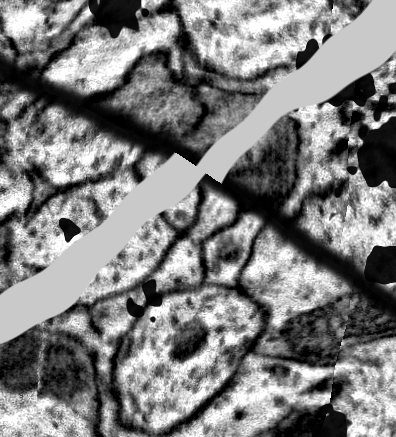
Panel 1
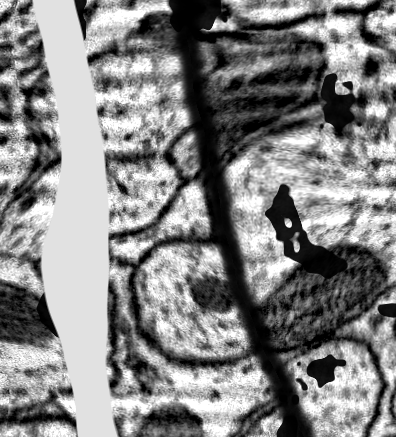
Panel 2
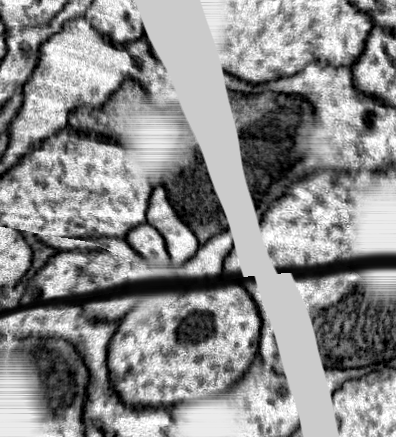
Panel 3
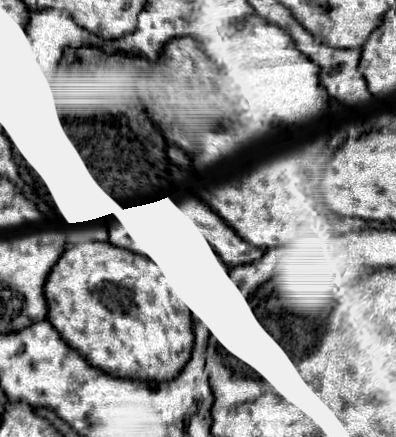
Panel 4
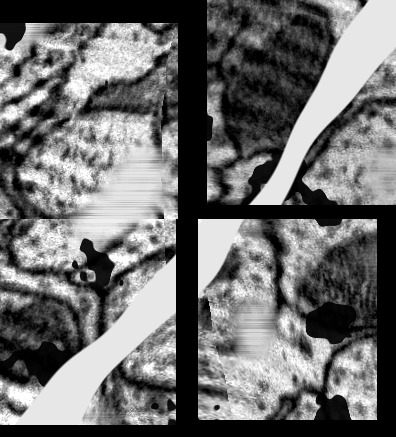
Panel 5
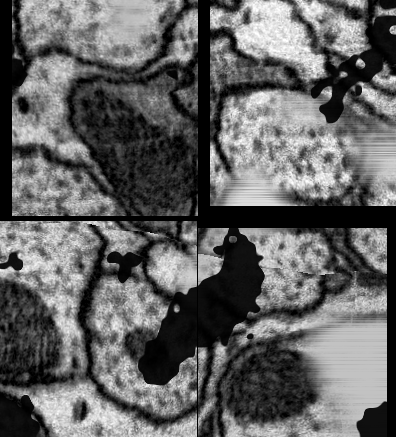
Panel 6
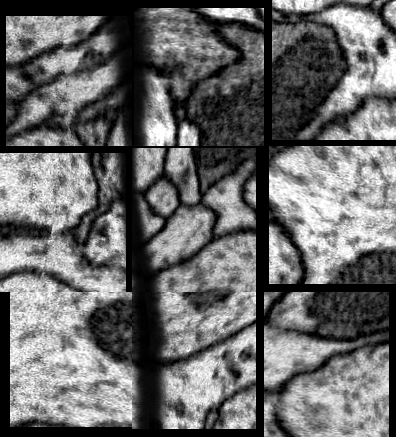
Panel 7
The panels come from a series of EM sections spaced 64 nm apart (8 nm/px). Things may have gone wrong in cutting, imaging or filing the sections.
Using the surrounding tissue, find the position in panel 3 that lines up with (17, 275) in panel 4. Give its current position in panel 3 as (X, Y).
(321, 299)

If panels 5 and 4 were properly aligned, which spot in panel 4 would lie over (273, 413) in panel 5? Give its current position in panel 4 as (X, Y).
(69, 424)

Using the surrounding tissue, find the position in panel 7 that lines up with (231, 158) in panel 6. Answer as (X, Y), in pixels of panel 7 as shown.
(157, 152)

